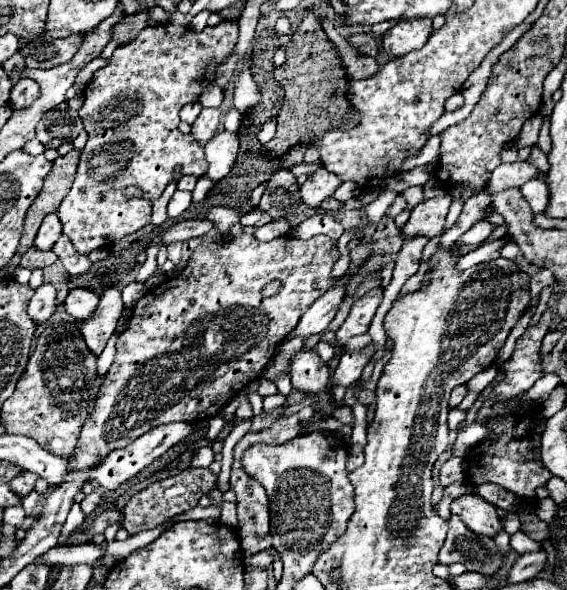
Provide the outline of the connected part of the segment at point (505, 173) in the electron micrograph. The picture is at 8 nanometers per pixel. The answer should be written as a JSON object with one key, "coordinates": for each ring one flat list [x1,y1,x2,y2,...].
{"coordinates":[[516,161,516,163,500,163,488,181,488,185,482,189,484,193,494,193,502,191,508,187,522,187,526,179,530,177,540,177,545,183,546,174,540,173,532,163,528,161]]}

